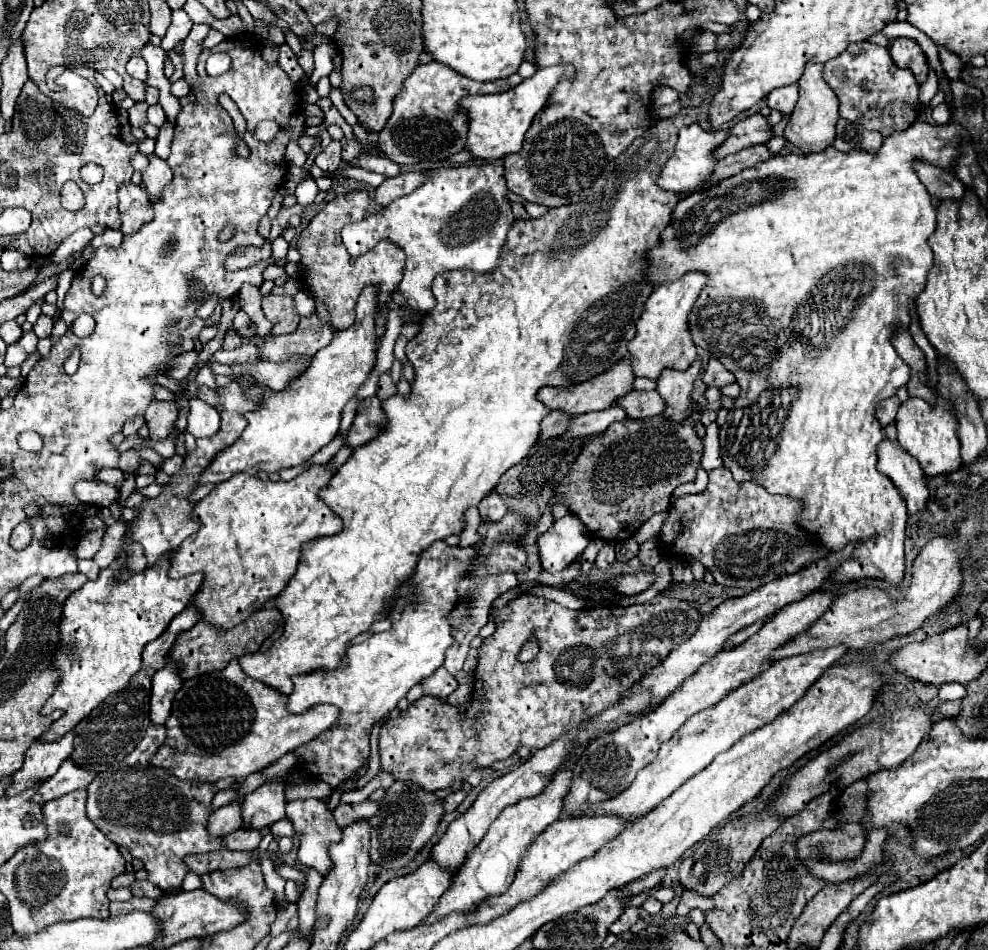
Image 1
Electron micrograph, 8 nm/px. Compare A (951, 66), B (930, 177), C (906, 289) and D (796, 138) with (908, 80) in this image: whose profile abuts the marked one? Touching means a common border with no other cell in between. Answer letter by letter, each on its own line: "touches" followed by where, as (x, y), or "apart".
A: apart
B: apart
C: touches (901, 132)
D: touches (831, 89)

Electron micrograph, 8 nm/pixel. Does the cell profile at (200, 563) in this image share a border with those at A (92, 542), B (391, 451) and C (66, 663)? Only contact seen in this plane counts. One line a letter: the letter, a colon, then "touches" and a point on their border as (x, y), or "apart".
A: apart
B: touches (317, 537)
C: touches (186, 575)

